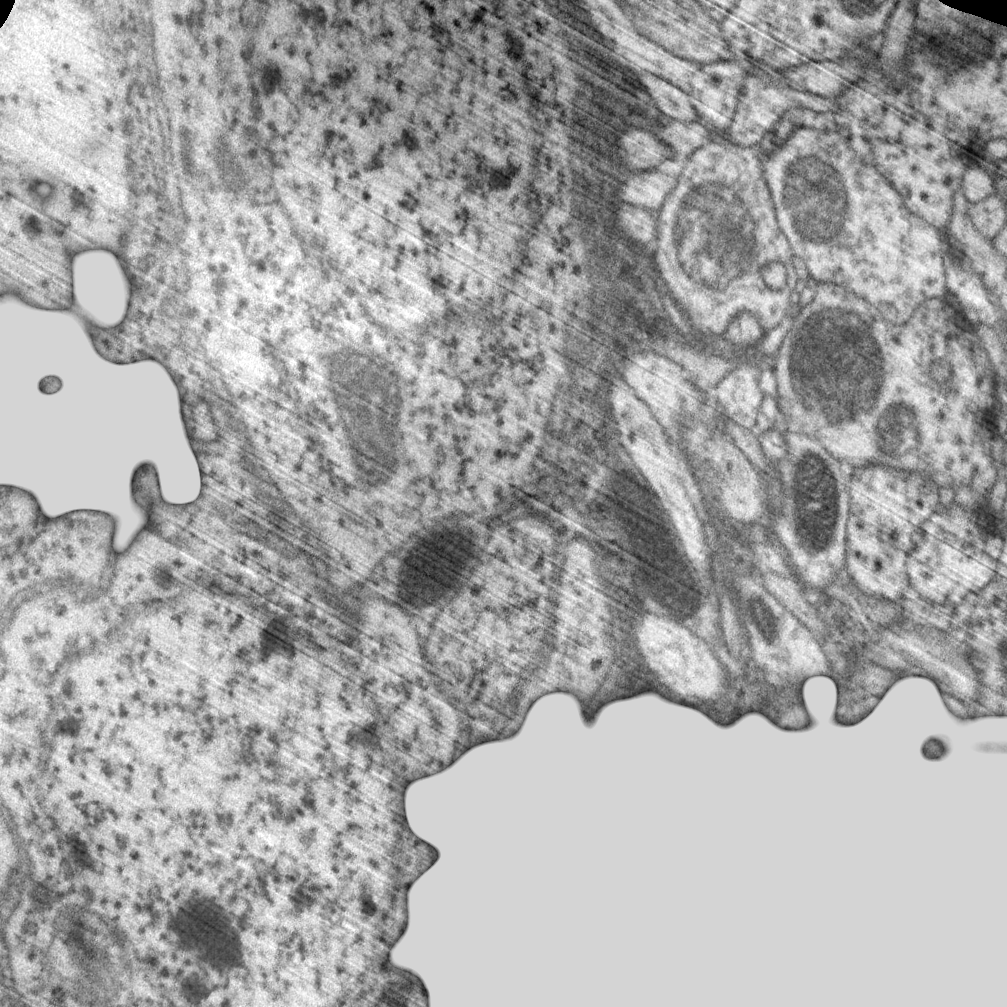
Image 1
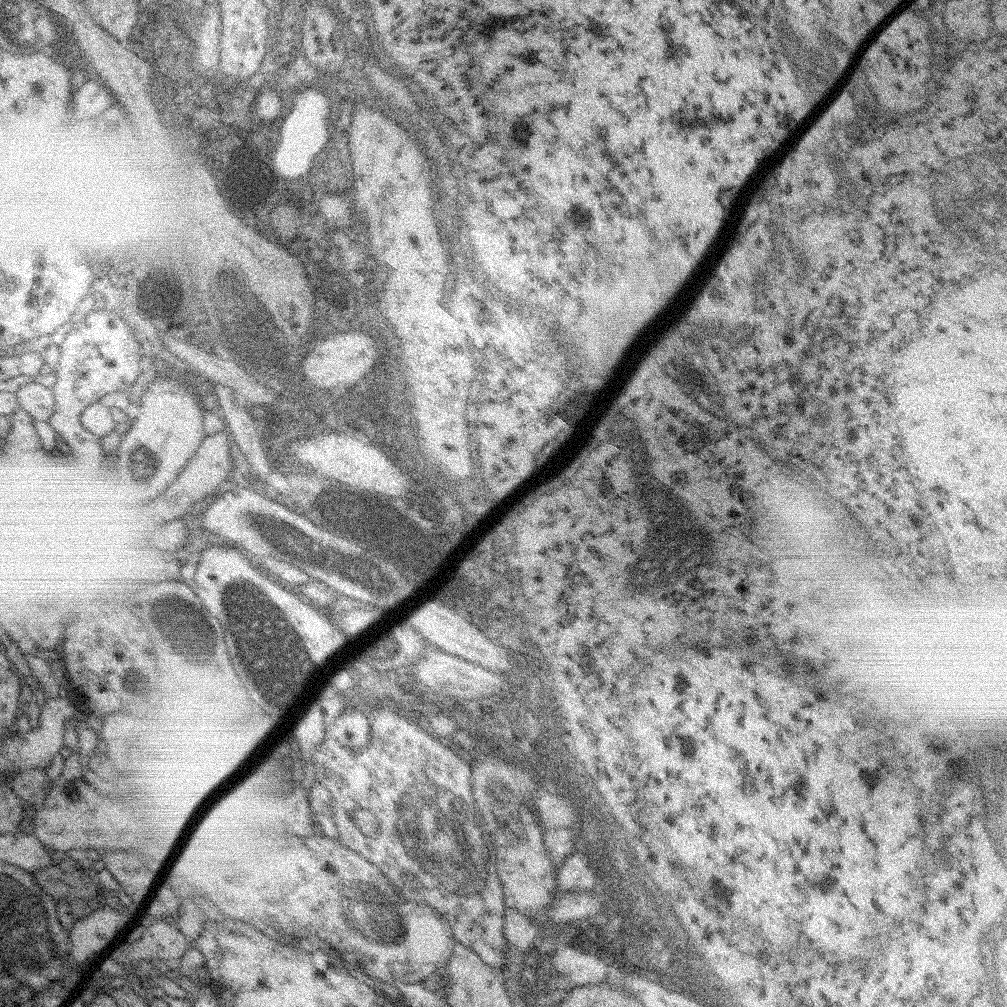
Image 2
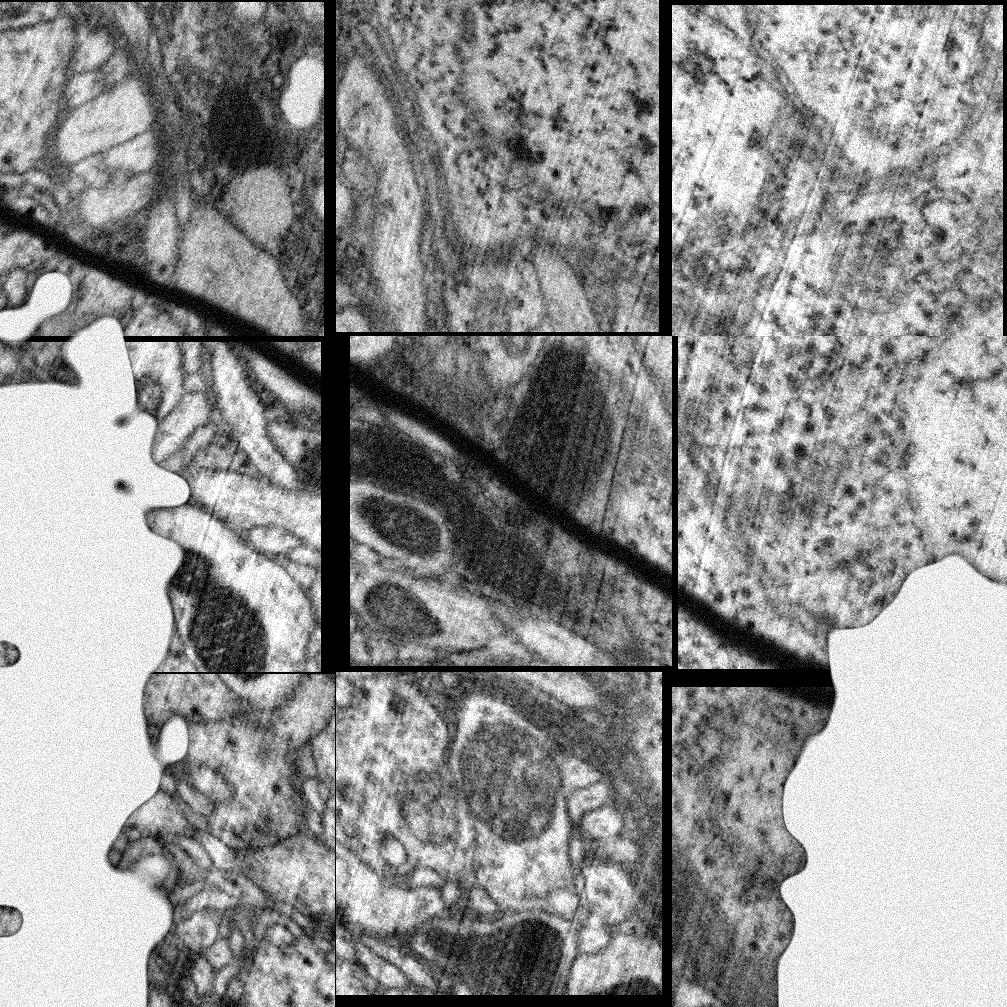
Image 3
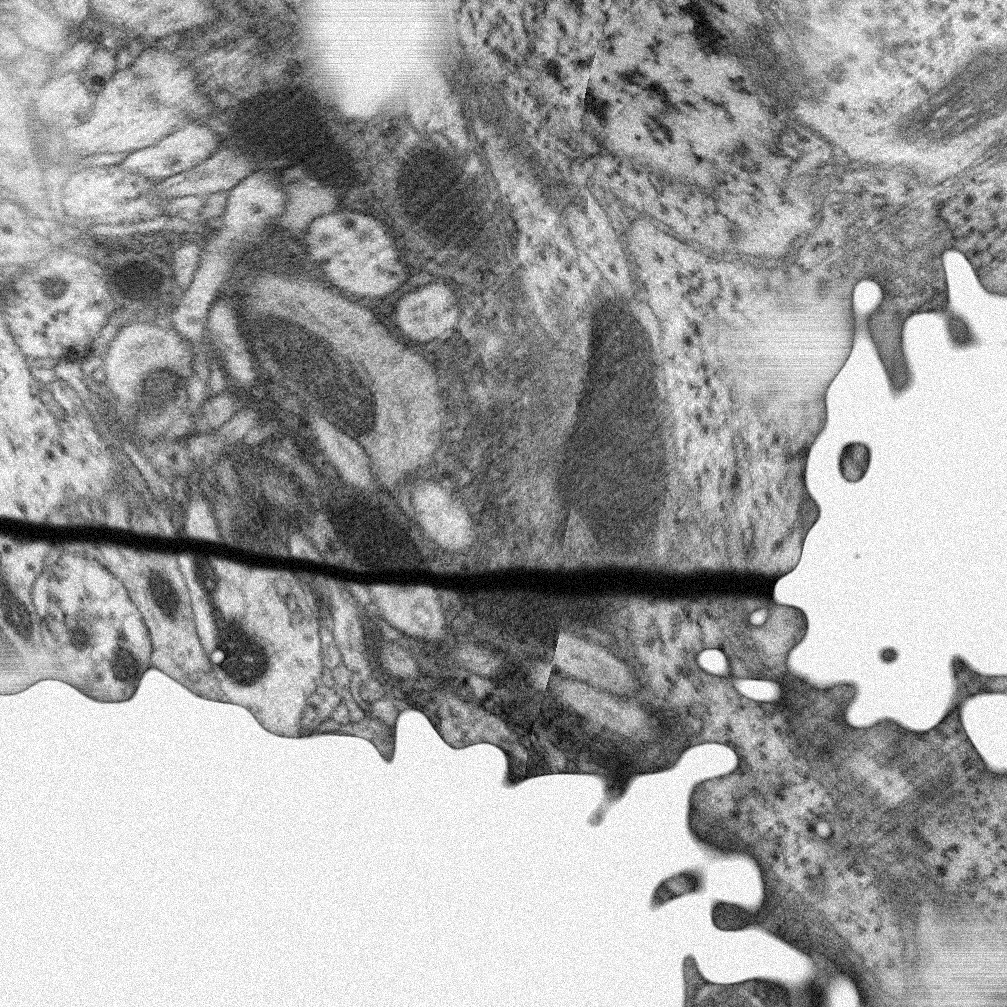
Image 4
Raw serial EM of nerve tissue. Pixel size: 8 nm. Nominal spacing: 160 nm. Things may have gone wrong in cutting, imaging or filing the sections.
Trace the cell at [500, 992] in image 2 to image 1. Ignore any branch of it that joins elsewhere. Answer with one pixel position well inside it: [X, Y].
[761, 101]

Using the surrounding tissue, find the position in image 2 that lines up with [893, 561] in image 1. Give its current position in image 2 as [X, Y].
[156, 626]

